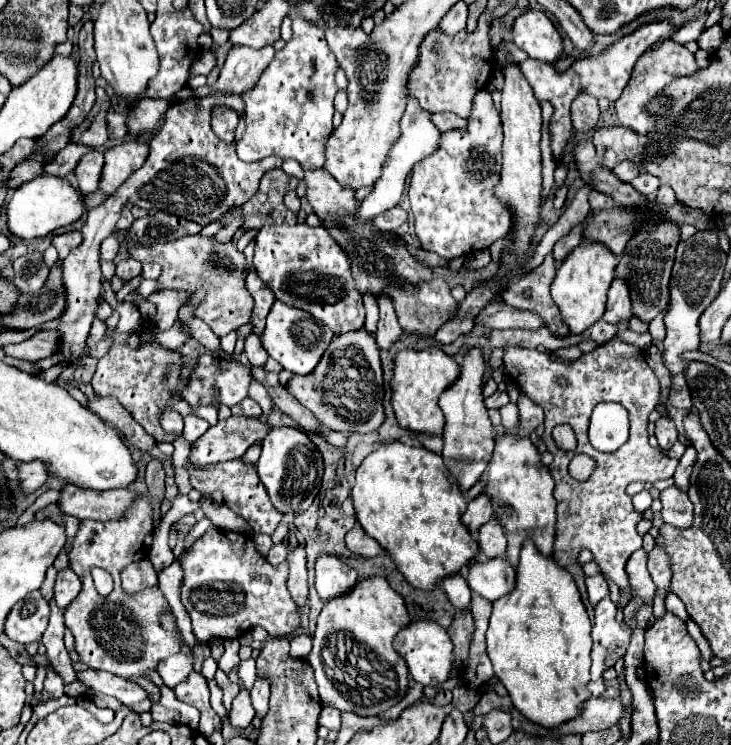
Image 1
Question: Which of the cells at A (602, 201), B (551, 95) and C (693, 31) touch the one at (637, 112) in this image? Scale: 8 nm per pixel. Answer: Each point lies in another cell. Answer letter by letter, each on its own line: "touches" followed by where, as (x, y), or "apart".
A: apart
B: touches (630, 76)
C: touches (676, 42)

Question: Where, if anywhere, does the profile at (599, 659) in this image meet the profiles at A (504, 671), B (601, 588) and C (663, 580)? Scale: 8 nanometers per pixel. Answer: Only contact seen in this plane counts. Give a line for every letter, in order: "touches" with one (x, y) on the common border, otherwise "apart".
A: touches (590, 651)
B: touches (600, 599)
C: apart

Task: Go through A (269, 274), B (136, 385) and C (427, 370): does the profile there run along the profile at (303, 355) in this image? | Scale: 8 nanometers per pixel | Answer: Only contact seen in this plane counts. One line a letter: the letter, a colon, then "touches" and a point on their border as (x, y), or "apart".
A: touches (309, 313)
B: apart
C: apart

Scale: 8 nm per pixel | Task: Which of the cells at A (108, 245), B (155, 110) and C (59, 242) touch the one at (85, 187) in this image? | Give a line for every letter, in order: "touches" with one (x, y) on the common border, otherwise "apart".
A: apart
B: apart
C: apart

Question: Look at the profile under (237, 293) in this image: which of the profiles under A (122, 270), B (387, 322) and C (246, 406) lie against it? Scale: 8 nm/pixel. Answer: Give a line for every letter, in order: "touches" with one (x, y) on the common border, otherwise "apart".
A: touches (136, 259)
B: apart
C: apart

